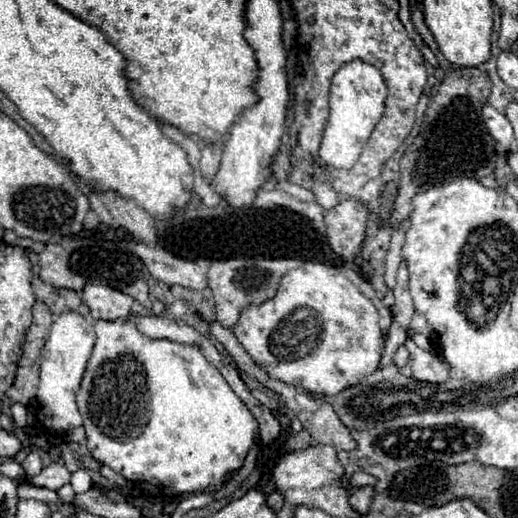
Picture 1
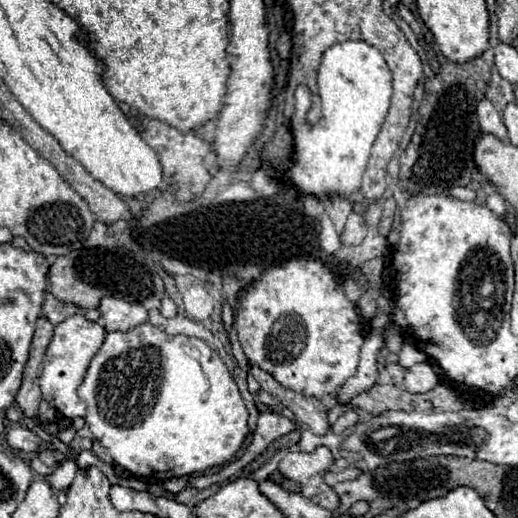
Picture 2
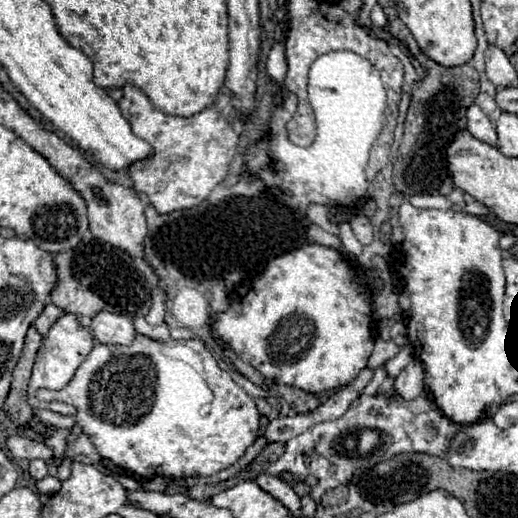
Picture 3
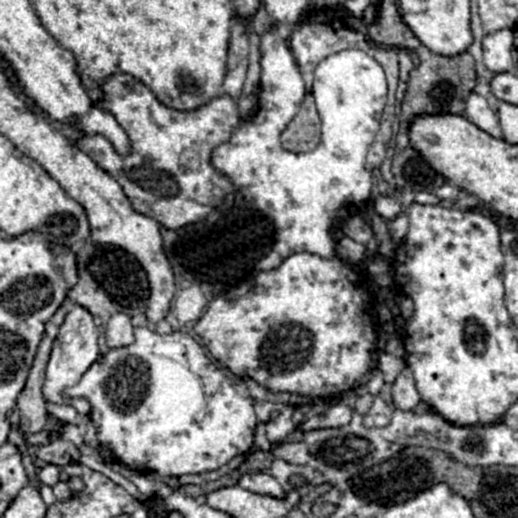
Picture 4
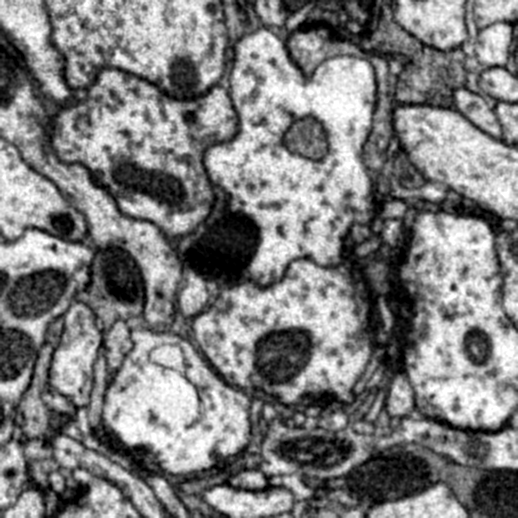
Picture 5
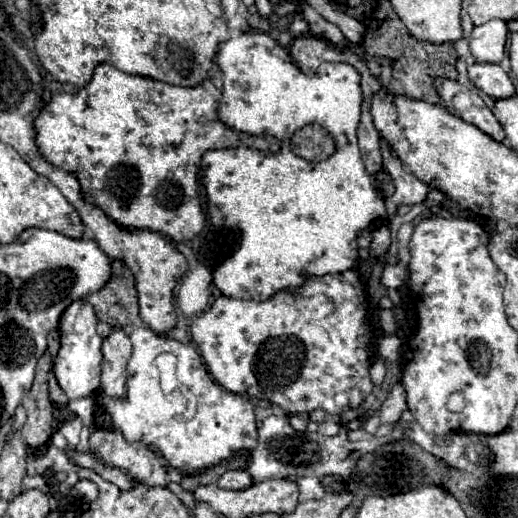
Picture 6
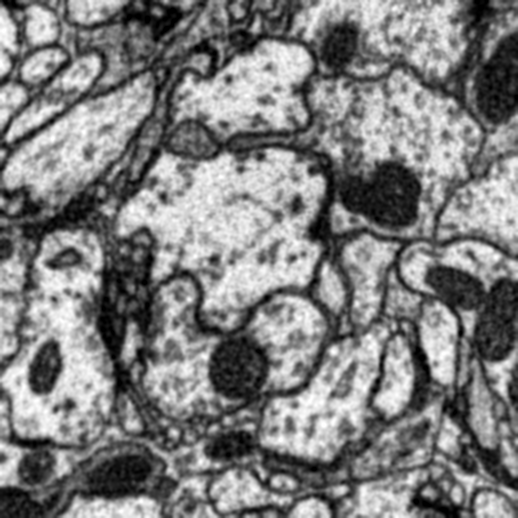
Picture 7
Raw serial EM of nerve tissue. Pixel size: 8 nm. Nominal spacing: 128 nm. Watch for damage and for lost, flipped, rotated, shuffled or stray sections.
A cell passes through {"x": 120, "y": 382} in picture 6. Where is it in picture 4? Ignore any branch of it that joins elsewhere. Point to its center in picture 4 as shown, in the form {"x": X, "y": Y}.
{"x": 120, "y": 333}

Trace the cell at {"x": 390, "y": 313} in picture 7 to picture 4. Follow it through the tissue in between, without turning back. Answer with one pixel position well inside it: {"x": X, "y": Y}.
{"x": 111, "y": 281}

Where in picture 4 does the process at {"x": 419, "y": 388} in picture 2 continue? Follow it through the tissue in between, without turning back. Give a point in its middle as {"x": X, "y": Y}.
{"x": 405, "y": 395}

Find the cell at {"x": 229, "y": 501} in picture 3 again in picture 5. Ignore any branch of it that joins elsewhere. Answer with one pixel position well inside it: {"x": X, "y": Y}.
{"x": 244, "y": 506}

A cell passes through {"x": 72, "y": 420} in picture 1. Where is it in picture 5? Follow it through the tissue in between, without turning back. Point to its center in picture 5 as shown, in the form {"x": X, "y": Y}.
{"x": 72, "y": 370}

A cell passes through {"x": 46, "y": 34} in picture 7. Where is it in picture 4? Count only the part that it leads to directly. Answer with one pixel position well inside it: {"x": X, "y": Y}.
{"x": 497, "y": 47}

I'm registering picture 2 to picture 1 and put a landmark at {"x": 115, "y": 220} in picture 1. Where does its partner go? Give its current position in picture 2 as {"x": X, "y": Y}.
{"x": 115, "y": 225}

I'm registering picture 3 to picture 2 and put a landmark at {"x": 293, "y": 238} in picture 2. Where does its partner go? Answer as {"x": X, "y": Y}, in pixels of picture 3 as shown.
{"x": 300, "y": 232}

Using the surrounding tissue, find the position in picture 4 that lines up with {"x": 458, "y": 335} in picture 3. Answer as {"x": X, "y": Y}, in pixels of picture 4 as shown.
{"x": 459, "y": 335}

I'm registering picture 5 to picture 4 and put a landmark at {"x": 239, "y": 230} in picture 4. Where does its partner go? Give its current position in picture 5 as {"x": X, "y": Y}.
{"x": 239, "y": 230}

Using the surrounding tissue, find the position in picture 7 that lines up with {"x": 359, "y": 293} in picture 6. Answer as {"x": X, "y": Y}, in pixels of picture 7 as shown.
{"x": 156, "y": 294}

